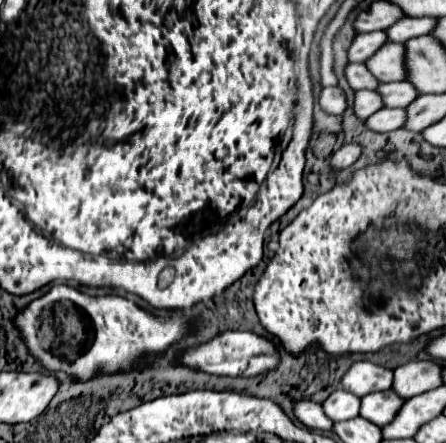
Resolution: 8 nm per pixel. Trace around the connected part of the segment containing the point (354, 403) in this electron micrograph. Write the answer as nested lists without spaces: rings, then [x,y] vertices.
[[[334,391],[322,401],[322,409],[326,417],[330,417],[332,421],[344,421],[356,417],[358,407],[360,407],[360,397],[346,391]]]

